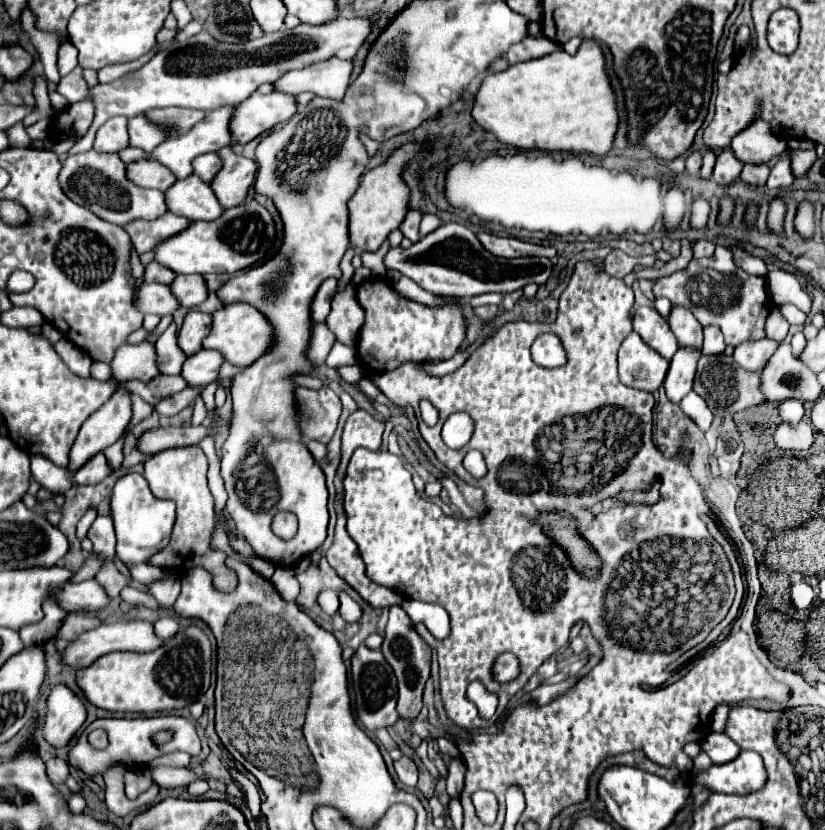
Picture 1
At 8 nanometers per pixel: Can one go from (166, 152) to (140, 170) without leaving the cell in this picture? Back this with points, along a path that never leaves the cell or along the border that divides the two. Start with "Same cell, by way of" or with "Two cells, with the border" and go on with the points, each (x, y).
Two cells, with the border (126, 164), (133, 161), (153, 160), (168, 167), (177, 179)

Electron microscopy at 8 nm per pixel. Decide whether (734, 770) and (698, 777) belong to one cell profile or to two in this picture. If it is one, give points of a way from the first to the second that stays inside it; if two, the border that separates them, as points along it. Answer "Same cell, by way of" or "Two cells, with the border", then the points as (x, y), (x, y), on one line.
Same cell, by way of (716, 777)

